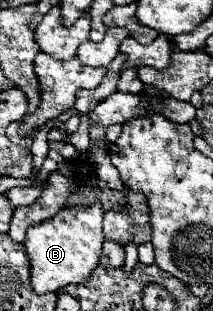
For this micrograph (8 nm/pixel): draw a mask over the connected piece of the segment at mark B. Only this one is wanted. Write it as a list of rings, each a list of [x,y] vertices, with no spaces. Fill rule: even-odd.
[[[101,204],[73,206],[59,210],[59,214],[55,214],[53,218],[27,230],[23,246],[29,258],[31,288],[37,294],[57,292],[67,284],[85,284],[89,280],[89,274],[99,266],[103,246],[101,220],[103,220]]]

